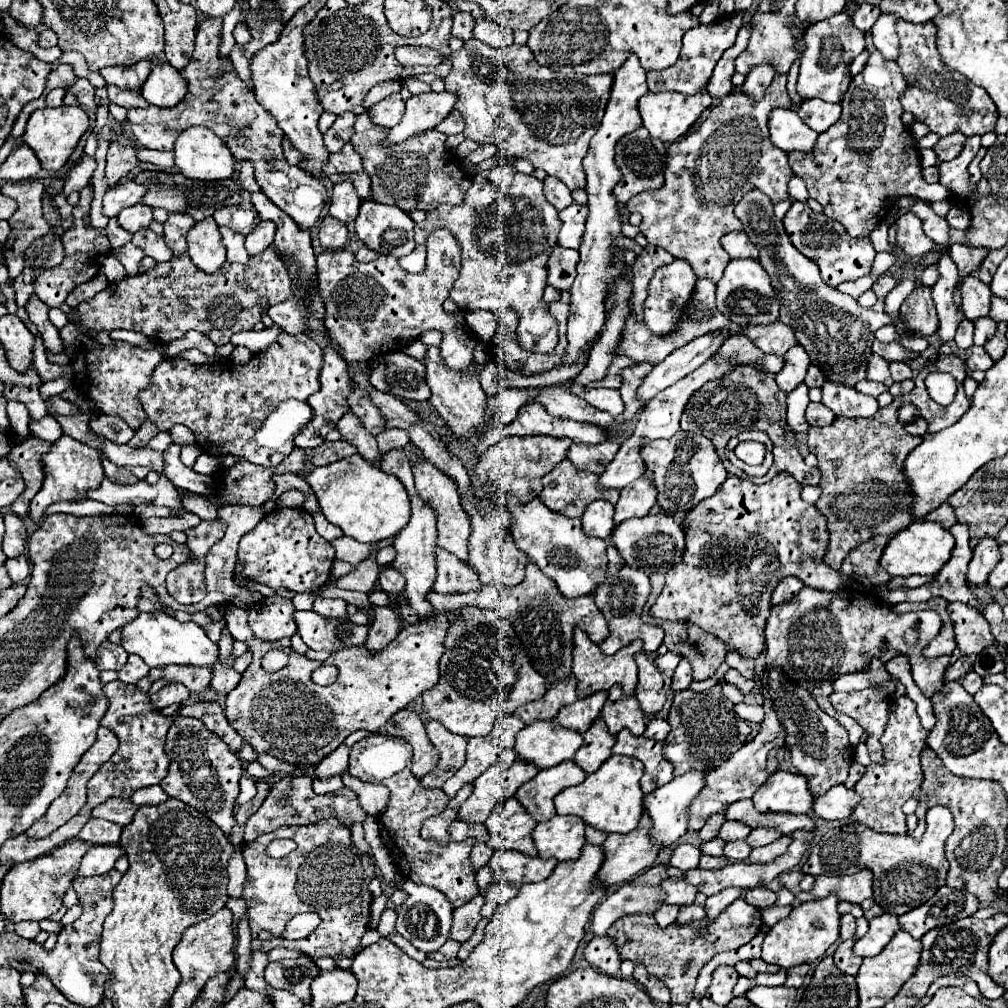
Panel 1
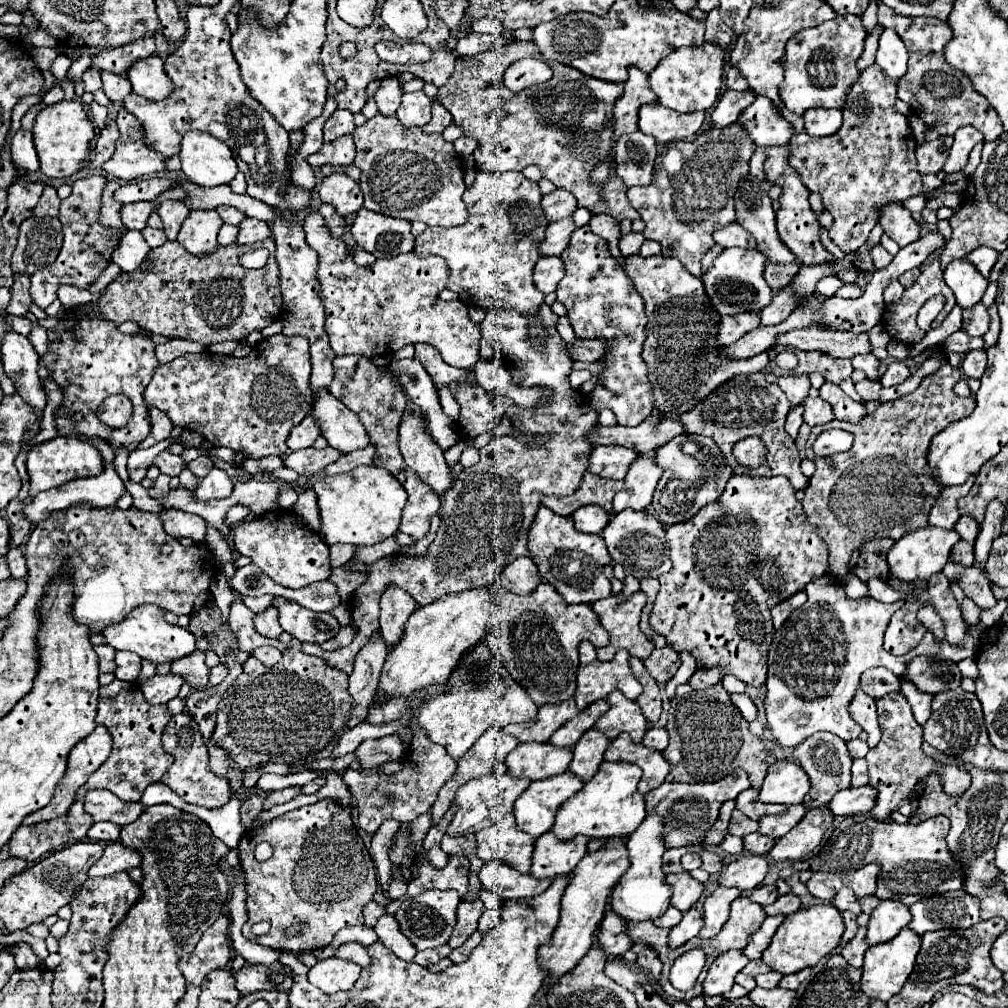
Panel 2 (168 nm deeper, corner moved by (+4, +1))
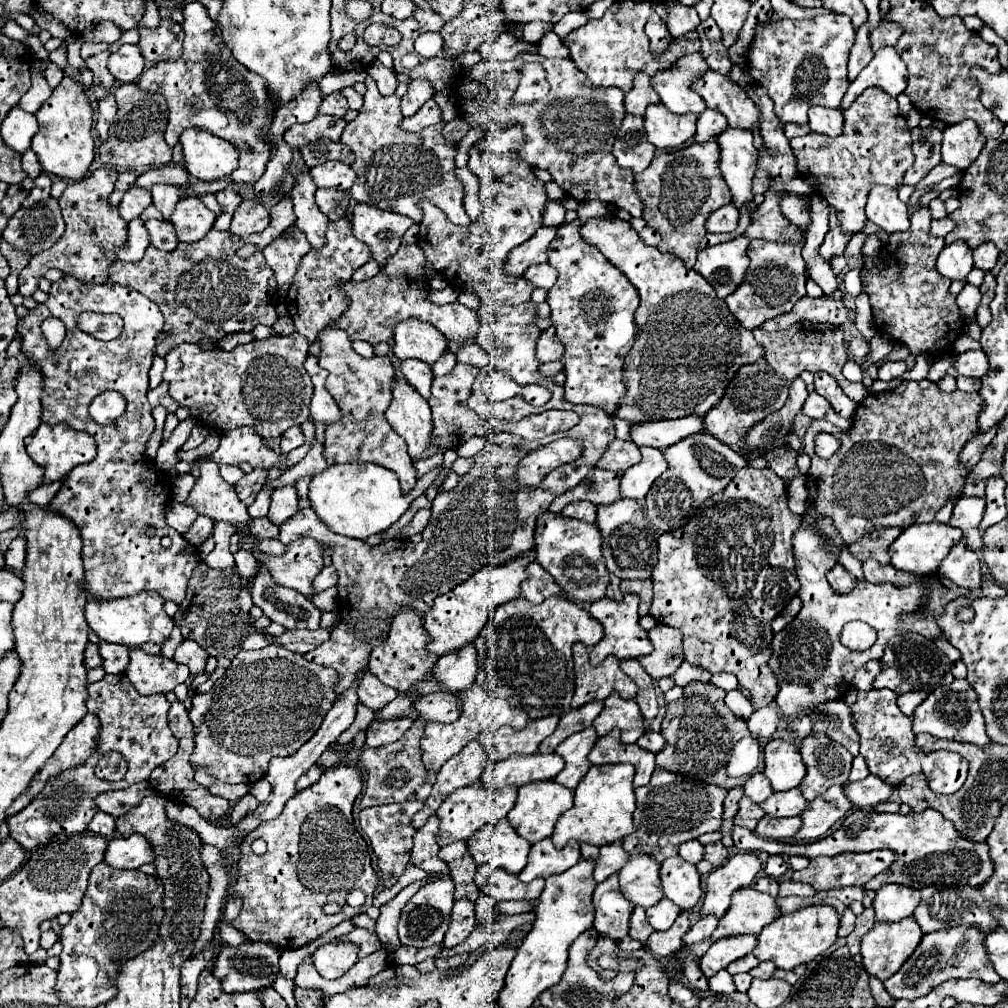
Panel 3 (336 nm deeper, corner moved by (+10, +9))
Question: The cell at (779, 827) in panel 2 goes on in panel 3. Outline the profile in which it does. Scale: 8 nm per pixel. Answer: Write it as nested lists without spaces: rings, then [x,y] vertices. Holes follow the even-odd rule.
[[[794,787],[792,791],[772,793],[772,797],[760,803],[760,807],[764,807],[766,815],[772,817],[794,817],[794,815],[802,815],[802,811],[808,807],[808,801],[800,793],[800,789]]]

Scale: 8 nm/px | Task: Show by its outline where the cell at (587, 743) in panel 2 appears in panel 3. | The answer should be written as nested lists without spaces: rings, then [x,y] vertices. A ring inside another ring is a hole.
[[[588,727],[580,733],[570,735],[564,743],[558,745],[556,753],[564,759],[564,769],[560,775],[556,775],[556,781],[568,789],[576,789],[576,785],[580,783],[580,779],[586,775],[586,771],[590,769],[590,761],[588,761],[588,753],[594,747],[598,735],[594,731],[594,727]]]

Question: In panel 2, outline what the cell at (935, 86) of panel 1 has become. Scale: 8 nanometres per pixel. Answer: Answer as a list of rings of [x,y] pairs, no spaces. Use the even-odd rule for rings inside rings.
[[[878,3],[877,17],[882,27],[892,27],[902,37],[910,55],[906,77],[902,77],[898,83],[898,99],[906,101],[912,111],[928,127],[938,129],[940,135],[954,135],[960,127],[972,125],[984,135],[984,141],[996,141],[1002,133],[998,113],[994,113],[994,107],[974,91],[970,79],[962,71],[950,67],[944,61],[942,49],[952,39],[950,27],[934,17],[902,17],[888,9],[884,3]]]

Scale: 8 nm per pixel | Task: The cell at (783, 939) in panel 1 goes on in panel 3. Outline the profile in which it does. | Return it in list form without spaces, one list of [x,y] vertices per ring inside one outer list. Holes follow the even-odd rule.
[[[812,905],[794,913],[780,915],[774,923],[766,925],[758,935],[758,945],[754,947],[754,957],[760,961],[774,961],[780,969],[794,969],[796,965],[810,963],[822,955],[838,939],[840,915],[830,905]]]

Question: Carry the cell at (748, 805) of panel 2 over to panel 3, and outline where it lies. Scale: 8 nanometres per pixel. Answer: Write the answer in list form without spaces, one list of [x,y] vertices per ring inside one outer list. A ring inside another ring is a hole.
[[[754,773],[746,785],[744,785],[744,795],[750,797],[754,803],[762,803],[772,795],[772,787],[768,777],[764,777],[764,773]]]

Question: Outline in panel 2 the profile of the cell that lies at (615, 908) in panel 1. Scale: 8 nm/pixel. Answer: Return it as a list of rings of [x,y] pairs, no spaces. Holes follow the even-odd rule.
[[[652,811],[642,821],[642,825],[628,837],[626,847],[632,865],[622,875],[610,897],[610,911],[622,917],[624,921],[646,921],[646,919],[654,921],[670,905],[670,885],[666,883],[662,873],[662,855],[666,851],[662,833],[664,833],[664,821],[662,817],[658,817],[658,813]]]

